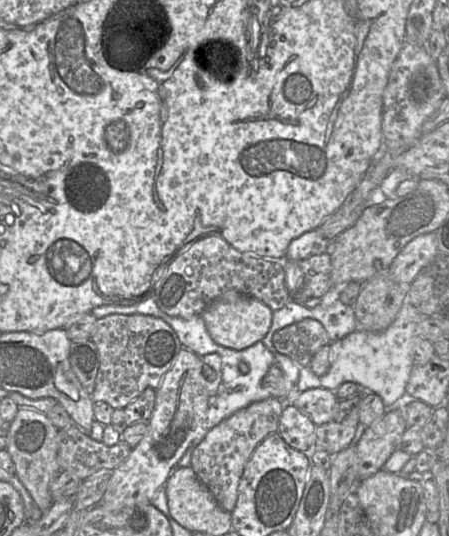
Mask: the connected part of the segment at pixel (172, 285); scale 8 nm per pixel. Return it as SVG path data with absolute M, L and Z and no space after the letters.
M206 237L178 255L168 265L156 284L153 299L164 313L189 319L200 316L212 301L226 291L235 290L263 302L275 311L290 300L285 285L284 260L287 259L266 259L243 253L221 237Z

